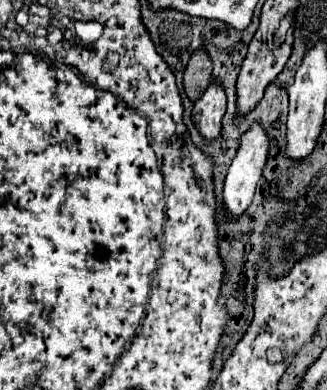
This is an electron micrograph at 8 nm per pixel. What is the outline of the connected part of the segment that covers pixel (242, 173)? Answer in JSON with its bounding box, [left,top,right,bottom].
[223,120,269,218]

